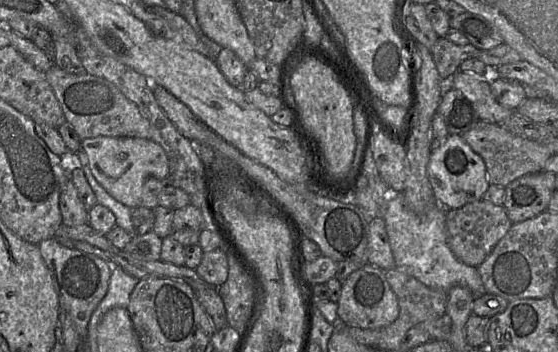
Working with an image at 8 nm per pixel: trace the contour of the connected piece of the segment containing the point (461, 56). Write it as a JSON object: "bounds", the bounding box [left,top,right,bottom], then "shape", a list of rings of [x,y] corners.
{"bounds":[431,38,477,80],"shape":[[[438,38],[431,48],[432,58],[441,79],[452,80],[460,64],[476,57],[477,48],[471,44],[460,46],[445,38]]]}

